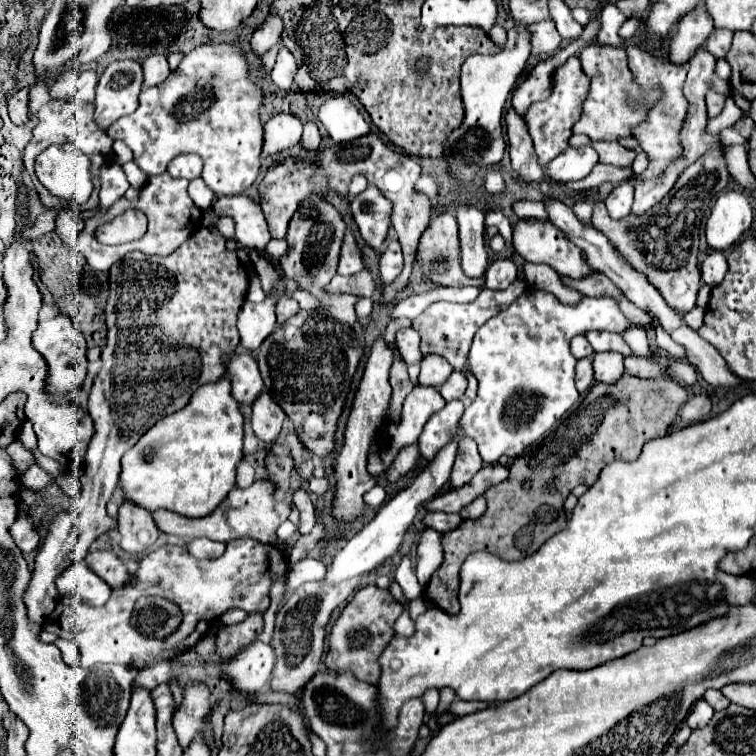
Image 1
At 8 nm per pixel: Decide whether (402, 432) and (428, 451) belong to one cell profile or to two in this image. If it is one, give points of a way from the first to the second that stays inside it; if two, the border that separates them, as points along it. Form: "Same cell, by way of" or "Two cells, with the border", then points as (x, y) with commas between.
Two cells, with the border (418, 444), (419, 437), (431, 415), (443, 409), (446, 402)

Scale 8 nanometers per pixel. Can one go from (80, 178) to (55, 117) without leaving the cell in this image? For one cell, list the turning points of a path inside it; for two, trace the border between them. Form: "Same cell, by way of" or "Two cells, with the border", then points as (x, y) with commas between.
Two cells, with the border (34, 170), (36, 158), (47, 147), (69, 142), (72, 143), (72, 146), (77, 147), (79, 151), (88, 155), (88, 158), (91, 160), (93, 183)

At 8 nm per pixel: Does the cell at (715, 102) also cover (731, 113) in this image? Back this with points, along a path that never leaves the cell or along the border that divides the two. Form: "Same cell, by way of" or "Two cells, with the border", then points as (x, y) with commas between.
Two cells, with the border (710, 118), (716, 117), (717, 115), (719, 115), (719, 113), (721, 113), (723, 107), (725, 106), (727, 97)

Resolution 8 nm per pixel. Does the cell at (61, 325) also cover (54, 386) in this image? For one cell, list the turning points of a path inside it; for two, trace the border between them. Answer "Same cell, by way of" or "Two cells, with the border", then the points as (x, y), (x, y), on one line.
Same cell, by way of (53, 332), (56, 348), (54, 363)

